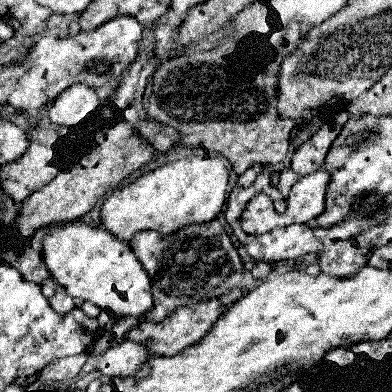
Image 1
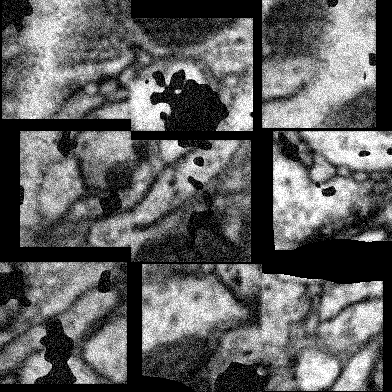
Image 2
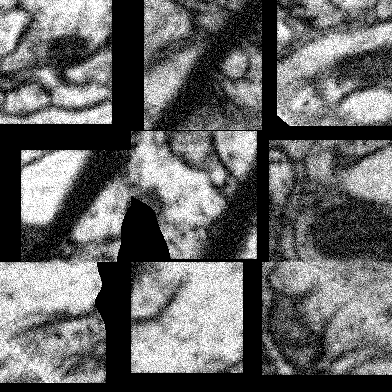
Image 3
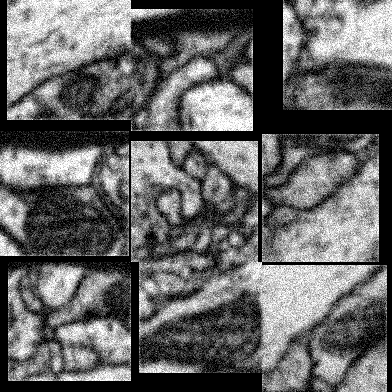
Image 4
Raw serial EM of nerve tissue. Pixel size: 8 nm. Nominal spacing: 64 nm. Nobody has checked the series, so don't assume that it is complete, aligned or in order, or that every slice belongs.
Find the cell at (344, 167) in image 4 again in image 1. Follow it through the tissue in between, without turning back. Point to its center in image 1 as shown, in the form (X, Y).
(186, 326)

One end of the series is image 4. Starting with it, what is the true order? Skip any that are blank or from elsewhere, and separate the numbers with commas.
4, 3, 1, 2

